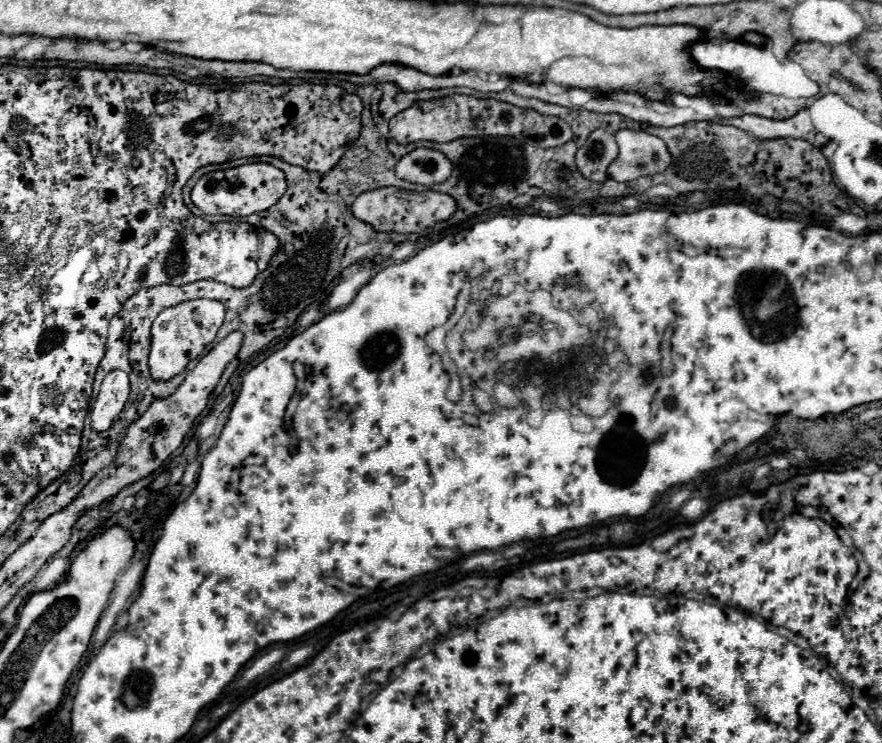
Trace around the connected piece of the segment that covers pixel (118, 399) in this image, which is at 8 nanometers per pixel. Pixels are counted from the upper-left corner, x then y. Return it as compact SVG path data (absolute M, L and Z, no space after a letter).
M113 370L103 378L97 400L91 408L91 426L97 432L109 430L115 416L123 410L129 398L129 378L123 370Z

